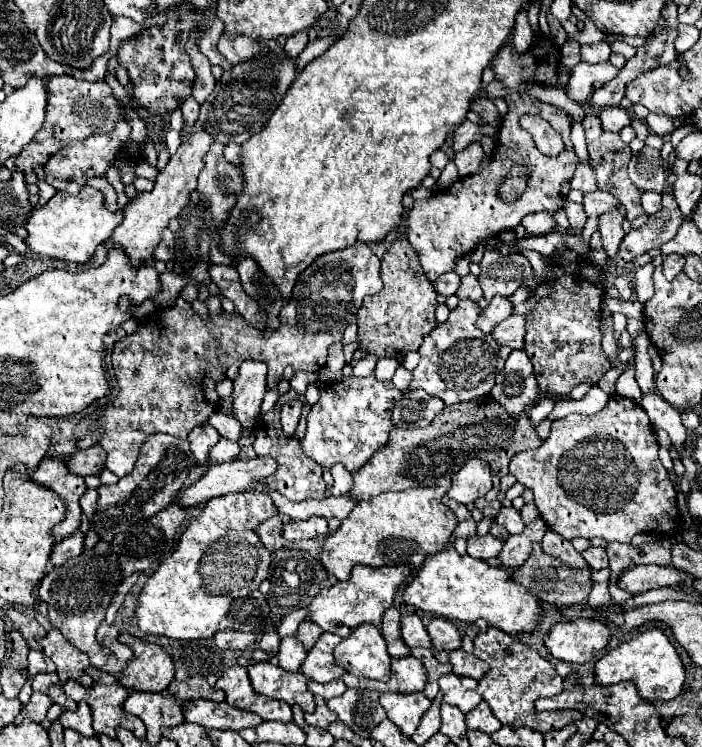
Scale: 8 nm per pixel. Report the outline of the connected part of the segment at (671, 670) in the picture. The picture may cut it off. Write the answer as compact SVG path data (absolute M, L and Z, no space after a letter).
M648 628L642 634L638 634L634 640L624 642L618 648L610 650L606 656L602 656L596 662L594 672L598 684L616 684L622 680L636 682L640 696L644 696L650 702L658 698L662 700L676 698L680 694L680 682L686 678L684 664L662 628Z

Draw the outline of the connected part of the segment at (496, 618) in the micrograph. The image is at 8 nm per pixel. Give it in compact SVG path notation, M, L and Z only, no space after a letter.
M444 548L424 560L418 576L406 586L404 600L432 616L444 616L452 622L486 620L490 626L496 626L510 636L532 632L544 616L540 600L532 592L526 592L522 584L514 584L510 572L492 568L470 556L458 556L454 548Z

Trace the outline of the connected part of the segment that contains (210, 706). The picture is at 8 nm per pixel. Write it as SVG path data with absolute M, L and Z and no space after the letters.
M190 700L182 706L182 714L186 722L200 724L206 730L218 728L218 730L244 730L254 728L262 720L254 712L232 708L226 702L210 702L210 700Z

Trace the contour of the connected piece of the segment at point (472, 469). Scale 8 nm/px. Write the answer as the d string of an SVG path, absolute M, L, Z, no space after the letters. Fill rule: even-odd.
M468 460L454 476L452 476L452 488L448 490L448 496L454 498L460 504L474 502L482 498L488 490L492 490L492 480L490 480L490 466L480 460Z

